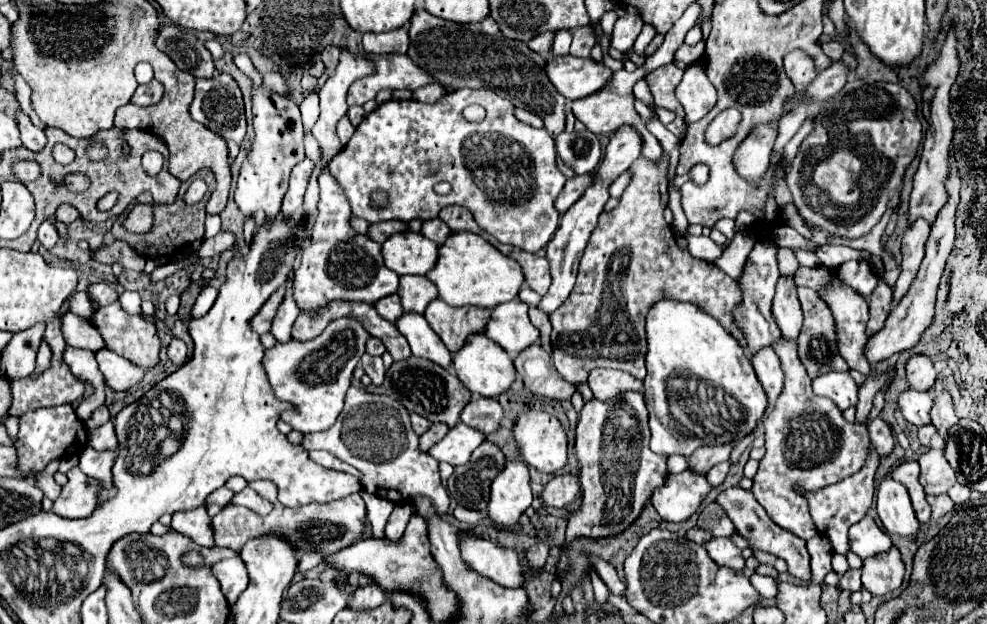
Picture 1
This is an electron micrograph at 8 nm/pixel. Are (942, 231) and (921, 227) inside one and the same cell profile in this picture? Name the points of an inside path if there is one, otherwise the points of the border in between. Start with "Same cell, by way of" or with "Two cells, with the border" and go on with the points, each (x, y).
Two cells, with the border (898, 303), (904, 300), (905, 294), (908, 294), (912, 283), (915, 282), (918, 276), (920, 265), (925, 257), (926, 243), (931, 233), (930, 227)

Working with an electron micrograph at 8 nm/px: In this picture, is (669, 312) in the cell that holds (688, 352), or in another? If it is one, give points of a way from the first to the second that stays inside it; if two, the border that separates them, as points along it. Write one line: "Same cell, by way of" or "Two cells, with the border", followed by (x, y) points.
Same cell, by way of (683, 332)

